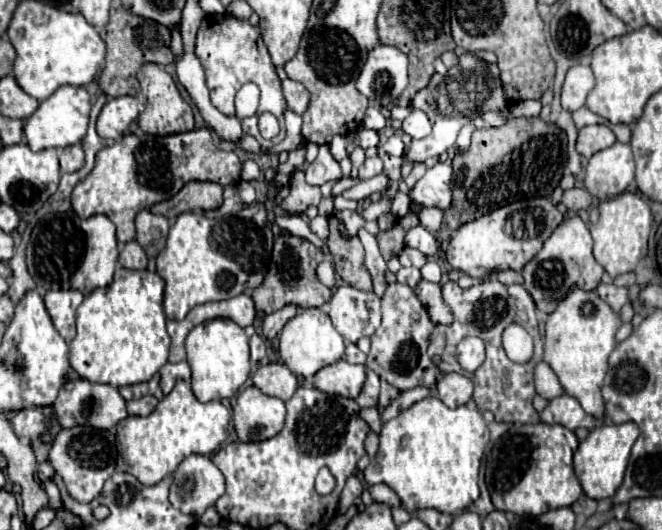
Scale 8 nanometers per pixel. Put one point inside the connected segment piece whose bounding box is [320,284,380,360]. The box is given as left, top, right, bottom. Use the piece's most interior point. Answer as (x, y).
(355, 314)

